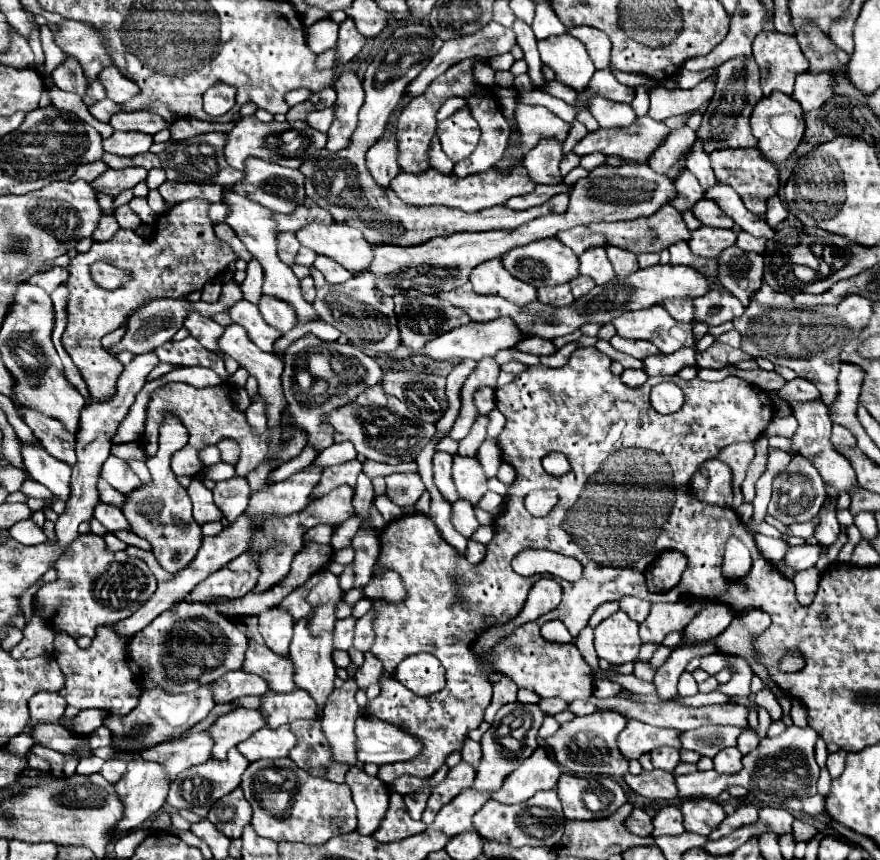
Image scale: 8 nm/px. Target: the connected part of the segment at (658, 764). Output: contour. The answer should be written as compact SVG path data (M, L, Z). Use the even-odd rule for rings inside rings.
M657 747L657 751L651 751L651 761L655 769L673 771L679 763L679 751L675 747Z

